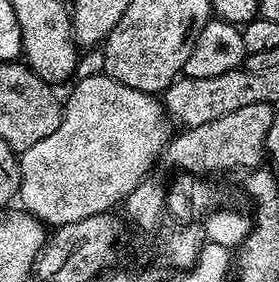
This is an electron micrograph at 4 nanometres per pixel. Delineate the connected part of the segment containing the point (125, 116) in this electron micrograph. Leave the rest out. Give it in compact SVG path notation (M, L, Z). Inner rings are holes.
M108 75L83 78L75 85L69 98L64 98L59 127L55 127L55 132L47 135L47 139L35 143L35 147L27 147L19 157L20 208L49 227L79 223L79 219L110 212L116 201L117 204L124 202L125 196L143 178L150 176L152 169L149 168L158 164L161 153L171 140L170 122L162 102L154 94L135 91Z

